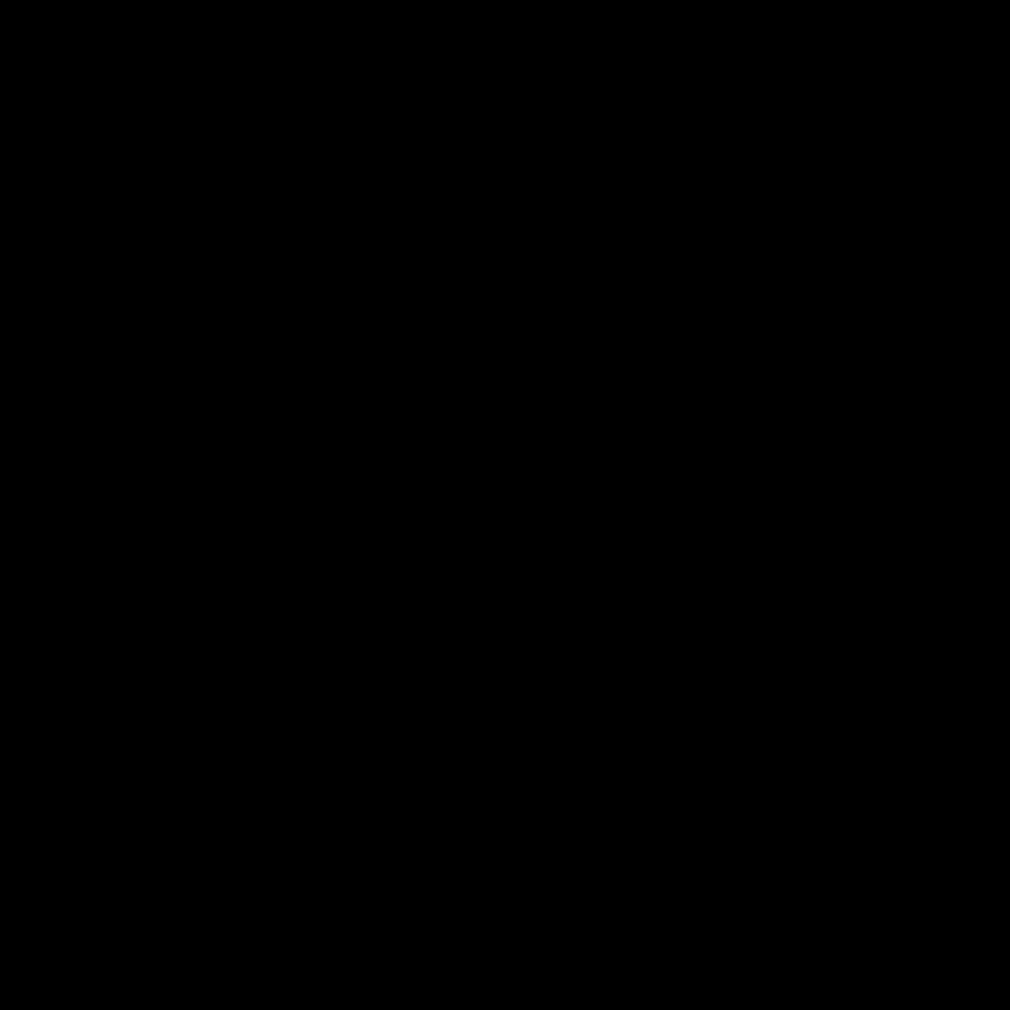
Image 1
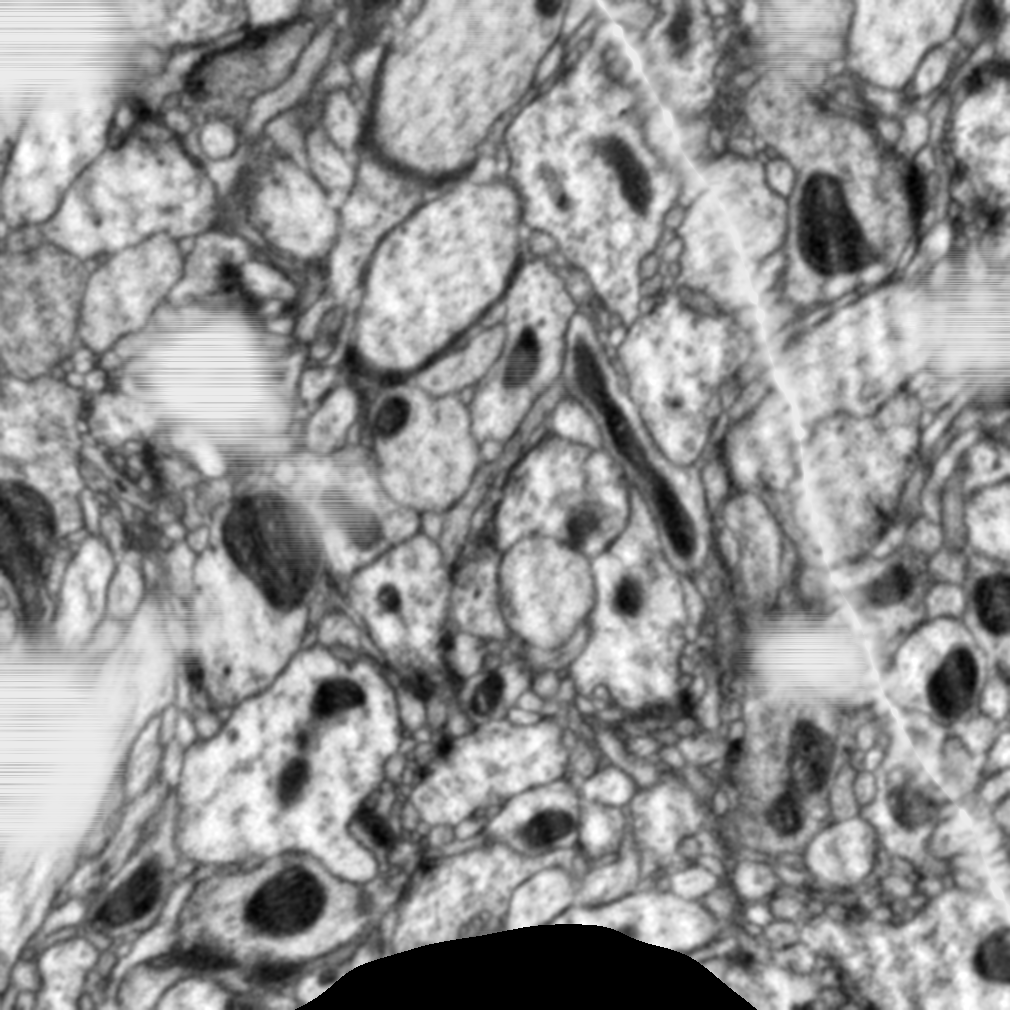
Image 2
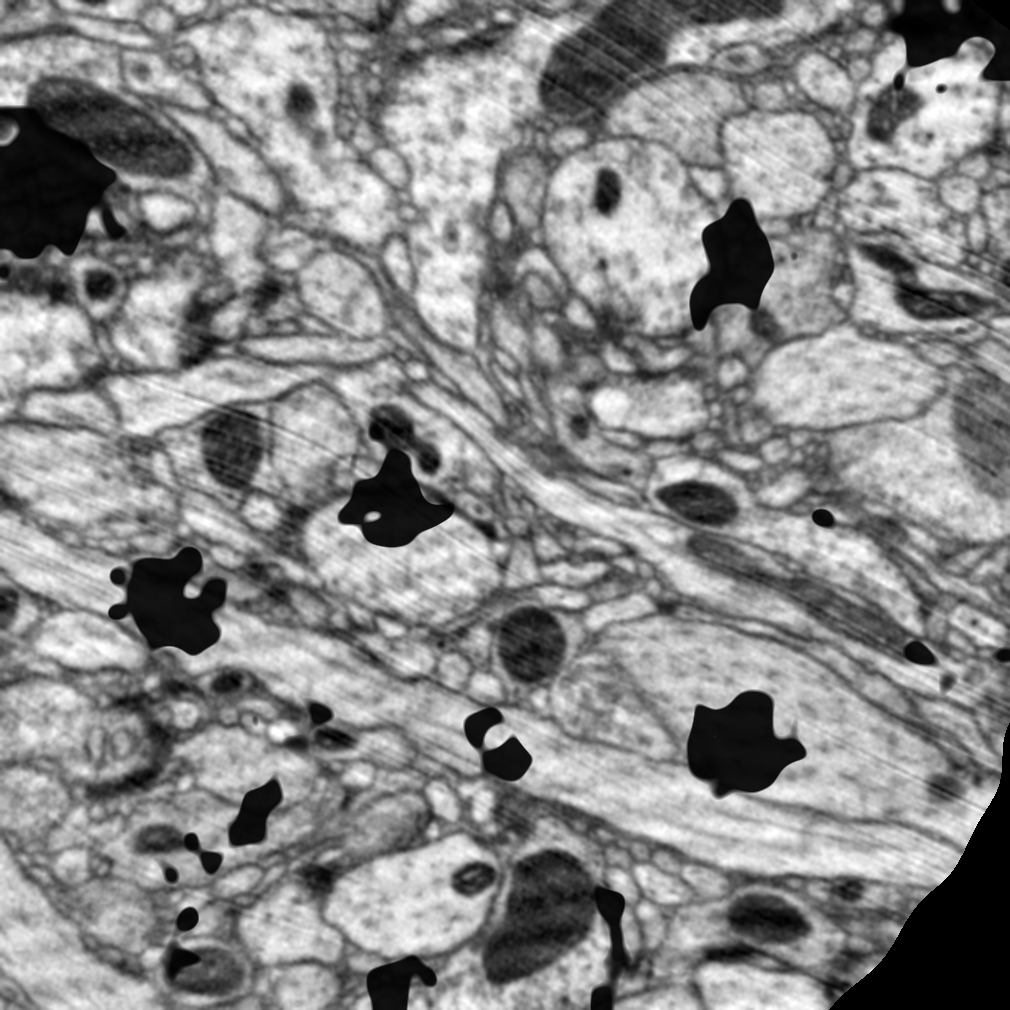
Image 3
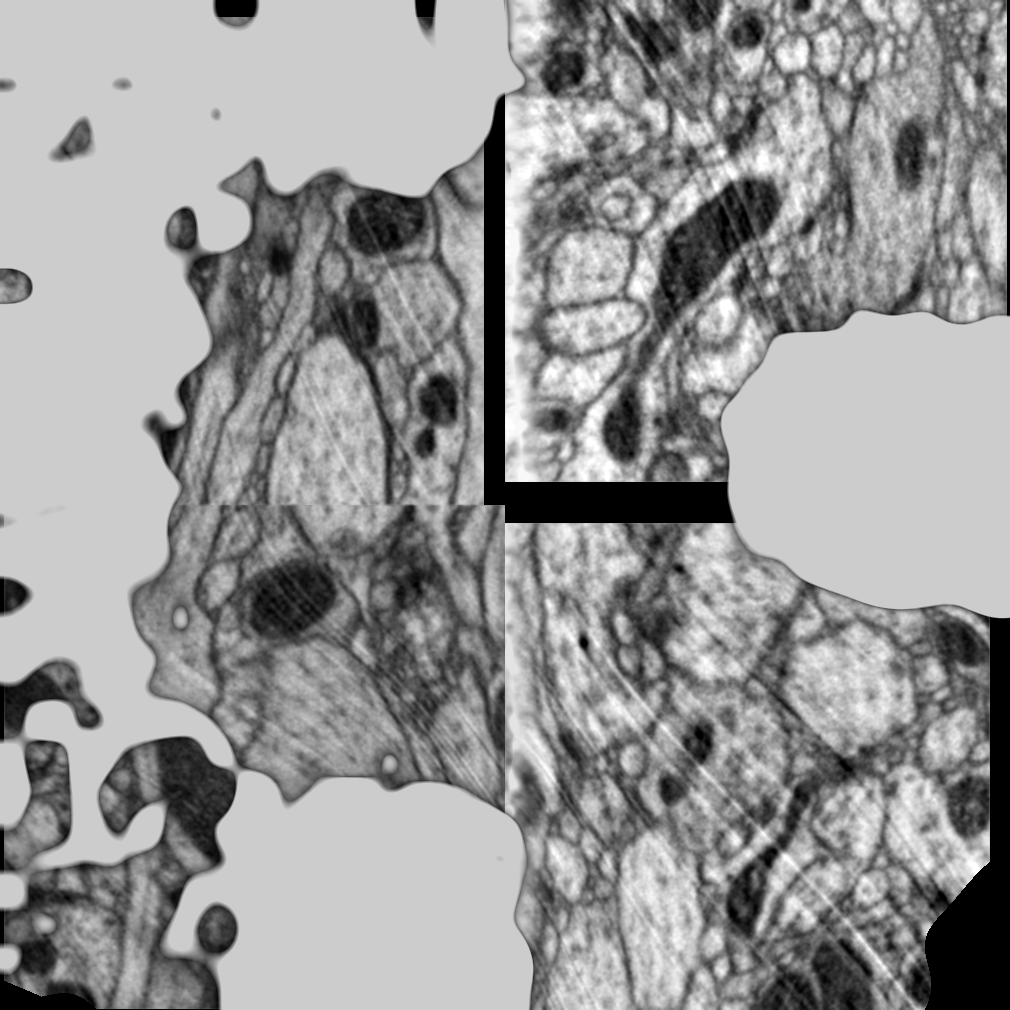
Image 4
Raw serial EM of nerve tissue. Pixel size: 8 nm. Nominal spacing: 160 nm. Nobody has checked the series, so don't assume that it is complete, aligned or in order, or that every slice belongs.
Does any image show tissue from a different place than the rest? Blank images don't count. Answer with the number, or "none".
none

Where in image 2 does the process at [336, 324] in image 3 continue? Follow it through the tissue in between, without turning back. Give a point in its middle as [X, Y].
[546, 590]

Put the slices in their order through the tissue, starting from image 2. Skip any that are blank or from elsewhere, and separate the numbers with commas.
2, 4, 3

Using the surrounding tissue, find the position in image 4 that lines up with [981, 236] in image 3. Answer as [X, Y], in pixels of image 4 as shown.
[825, 930]

